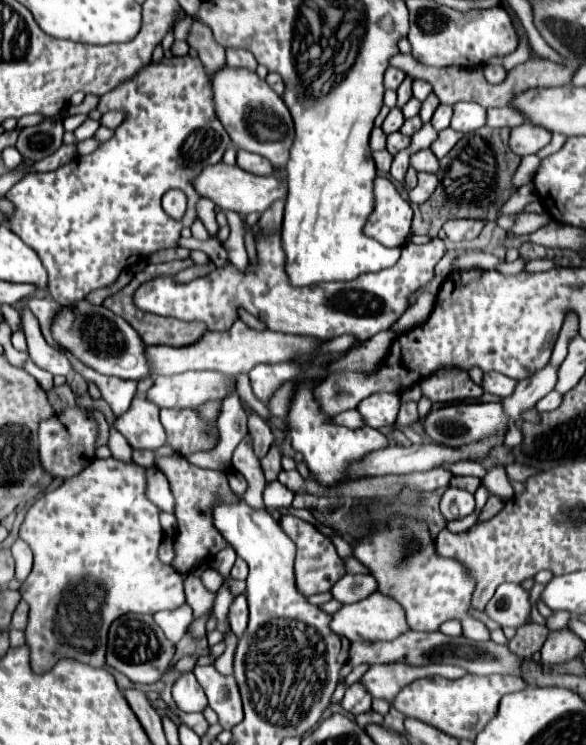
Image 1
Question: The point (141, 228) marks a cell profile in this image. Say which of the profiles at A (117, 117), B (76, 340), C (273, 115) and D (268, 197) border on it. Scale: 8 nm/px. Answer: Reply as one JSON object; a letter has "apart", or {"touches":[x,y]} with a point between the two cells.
{"A":{"touches":[117,110]},"B":{"touches":[74,304]},"C":{"touches":[217,114]},"D":{"touches":[199,175]}}

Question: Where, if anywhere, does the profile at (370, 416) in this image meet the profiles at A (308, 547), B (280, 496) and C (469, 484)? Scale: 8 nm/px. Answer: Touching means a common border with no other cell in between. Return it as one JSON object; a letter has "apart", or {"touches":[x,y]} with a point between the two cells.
{"A":"apart","B":"apart","C":"apart"}

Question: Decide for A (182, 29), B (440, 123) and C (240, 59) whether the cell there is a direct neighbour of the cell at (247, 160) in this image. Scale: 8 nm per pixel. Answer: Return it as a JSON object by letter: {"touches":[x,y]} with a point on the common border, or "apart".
{"A":"apart","B":"apart","C":"apart"}

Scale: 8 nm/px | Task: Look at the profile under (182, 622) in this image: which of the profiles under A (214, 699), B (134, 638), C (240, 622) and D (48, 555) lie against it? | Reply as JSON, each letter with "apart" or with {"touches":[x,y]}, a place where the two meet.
{"A":"apart","B":{"touches":[163,630]},"C":"apart","D":{"touches":[170,609]}}

